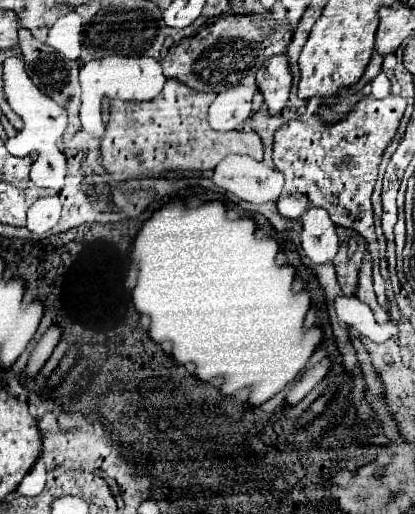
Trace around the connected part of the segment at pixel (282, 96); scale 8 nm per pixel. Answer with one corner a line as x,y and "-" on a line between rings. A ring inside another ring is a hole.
285,54
265,60
261,70
257,72
257,86
265,98
267,112
271,116
281,114
281,110
289,100
289,90
291,90
291,70

